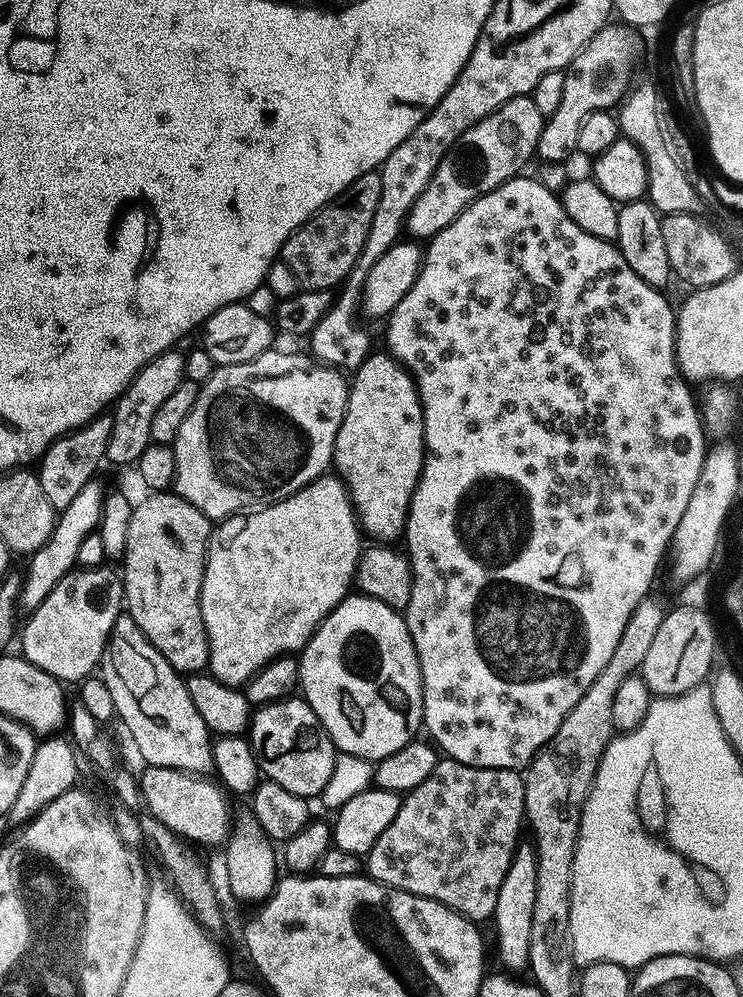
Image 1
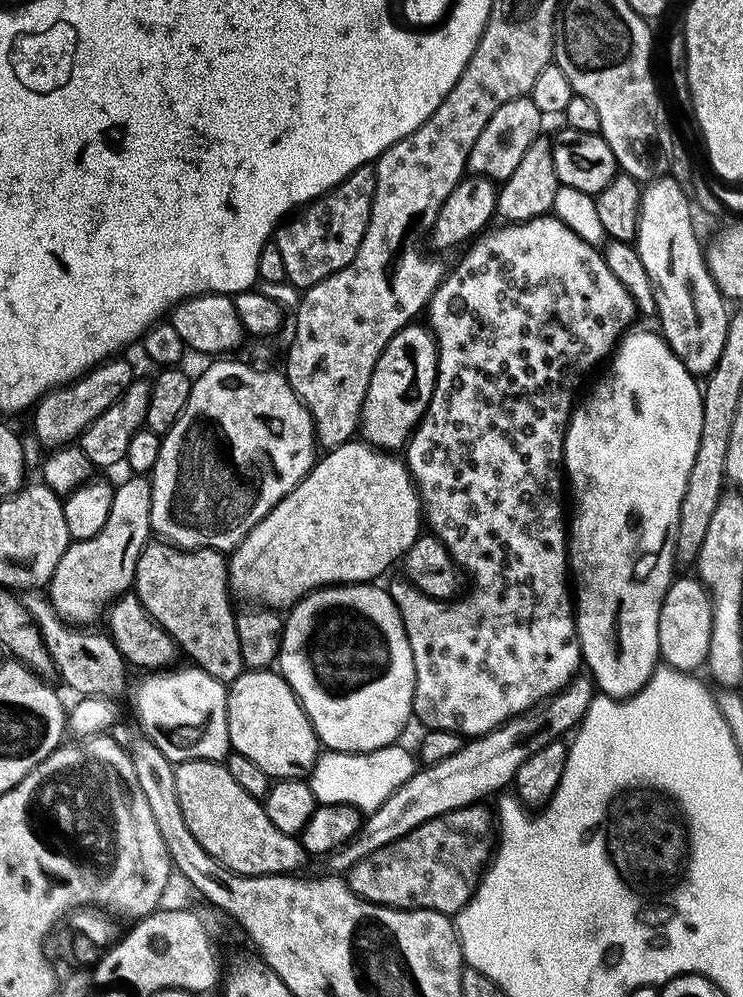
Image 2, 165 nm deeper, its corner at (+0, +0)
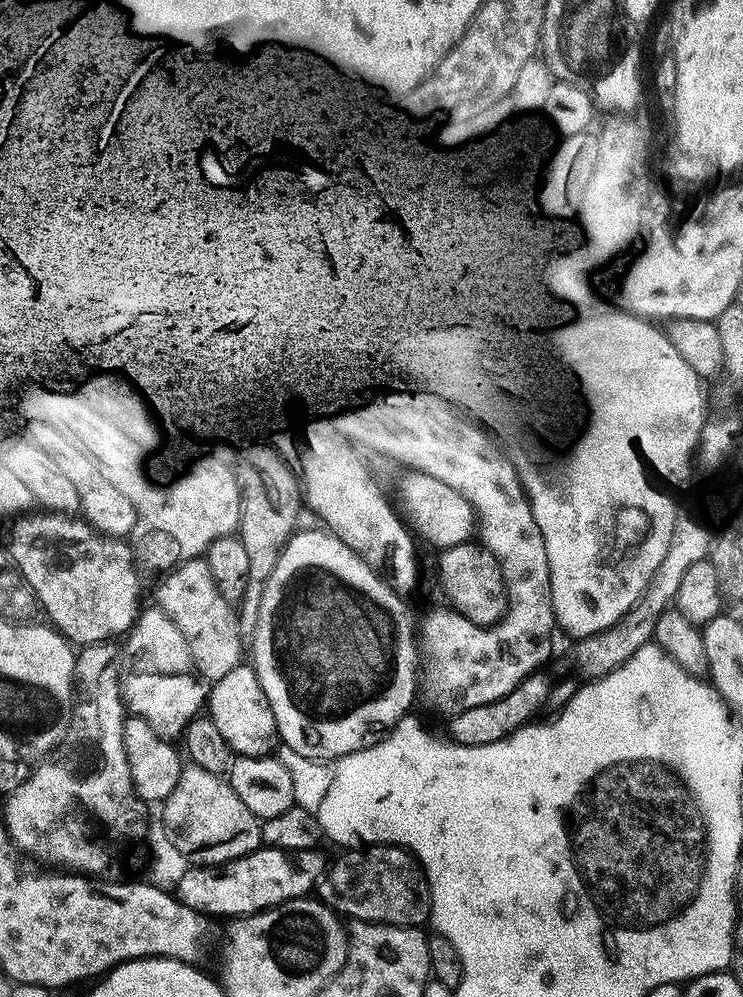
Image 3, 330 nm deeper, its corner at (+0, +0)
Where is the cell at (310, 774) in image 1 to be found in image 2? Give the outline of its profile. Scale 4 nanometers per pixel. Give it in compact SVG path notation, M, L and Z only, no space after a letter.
M246 670L236 679L235 687L228 698L233 753L250 758L250 762L266 770L266 774L276 782L311 777L322 755L322 745L306 710L300 705L300 699L279 671Z

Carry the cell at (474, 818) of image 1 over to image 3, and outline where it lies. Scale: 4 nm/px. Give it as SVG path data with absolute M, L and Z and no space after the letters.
M372 846L365 852L368 853L361 858L357 868L352 856L331 865L330 880L332 876L332 892L336 896L327 897L328 907L341 917L353 916L351 919L361 924L386 924L389 928L420 928L427 925L432 915L432 900L428 896L428 879L415 856L404 848L391 846Z

